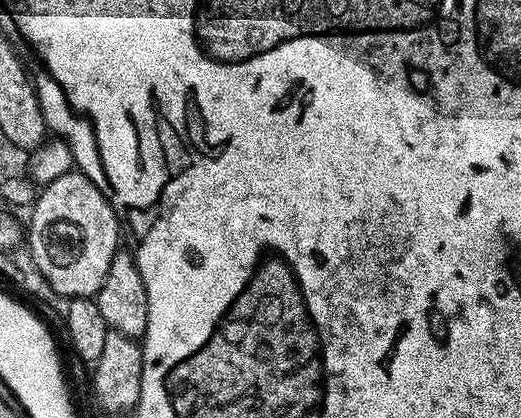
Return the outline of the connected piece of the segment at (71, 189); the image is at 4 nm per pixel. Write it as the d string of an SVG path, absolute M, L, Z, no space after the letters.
M72 169L67 175L57 177L57 181L46 184L36 194L35 202L30 208L31 224L25 227L25 247L31 250L31 259L43 279L64 300L90 299L101 289L109 273L109 261L113 261L116 251L120 250L119 231L121 219L113 208L111 200L89 177Z

